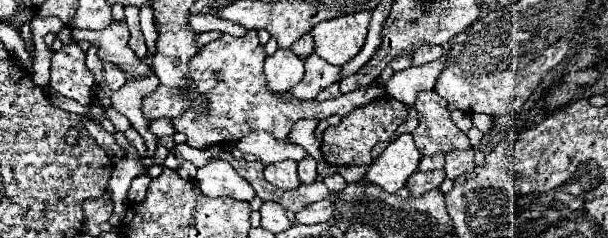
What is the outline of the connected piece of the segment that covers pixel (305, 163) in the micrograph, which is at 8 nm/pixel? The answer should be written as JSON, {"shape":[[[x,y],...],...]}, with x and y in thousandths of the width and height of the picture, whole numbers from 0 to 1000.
{"shape":[[[513,655],[500,664],[493,689],[490,689],[490,756],[497,773],[513,773],[520,765],[523,731],[520,731],[520,672]]]}

